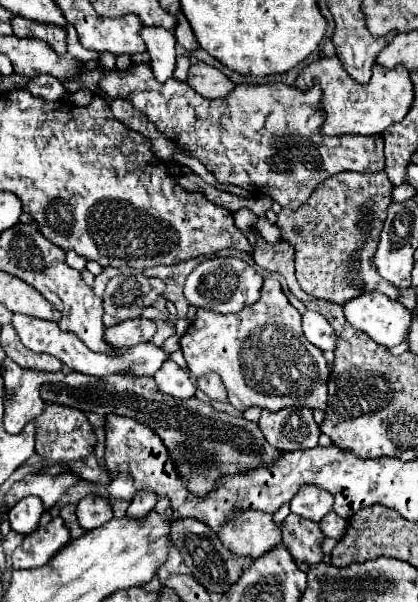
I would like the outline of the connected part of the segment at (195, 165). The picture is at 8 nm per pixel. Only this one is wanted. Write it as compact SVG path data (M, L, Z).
M175 154L172 160L178 164L190 168L195 174L200 176L200 178L202 178L205 182L221 189L222 186L219 186L215 176L212 173L210 173L197 158L186 157L183 156L182 154Z

